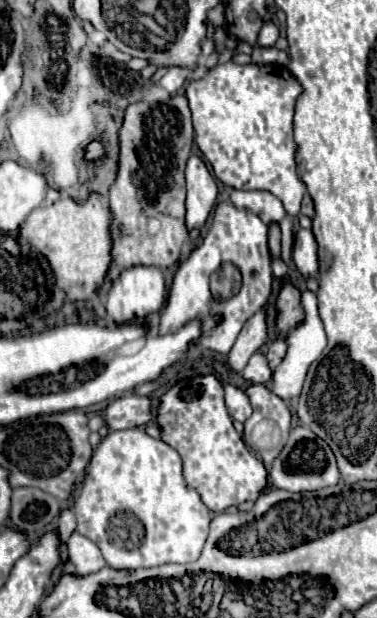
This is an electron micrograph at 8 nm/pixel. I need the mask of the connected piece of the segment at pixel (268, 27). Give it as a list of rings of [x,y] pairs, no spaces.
[[[267,21],[267,23],[261,27],[255,45],[257,45],[257,47],[273,47],[275,41],[277,41],[277,37],[279,37],[277,25],[275,25],[273,21]]]

